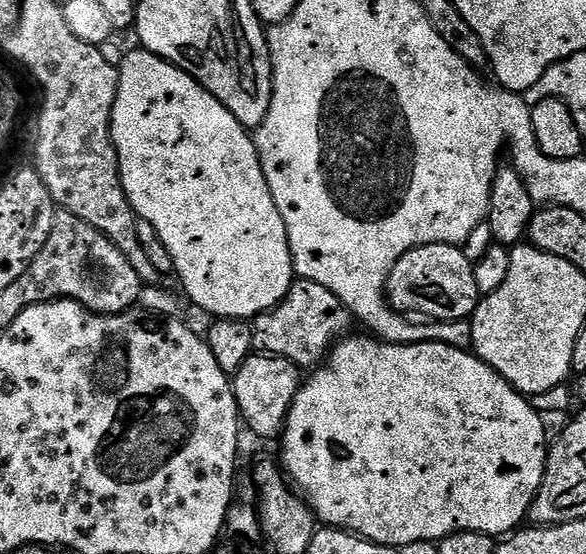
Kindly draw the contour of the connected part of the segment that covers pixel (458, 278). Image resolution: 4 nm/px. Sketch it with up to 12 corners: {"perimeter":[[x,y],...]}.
{"perimeter":[[418,246],[389,272],[400,314],[462,323],[481,301],[459,246]]}

